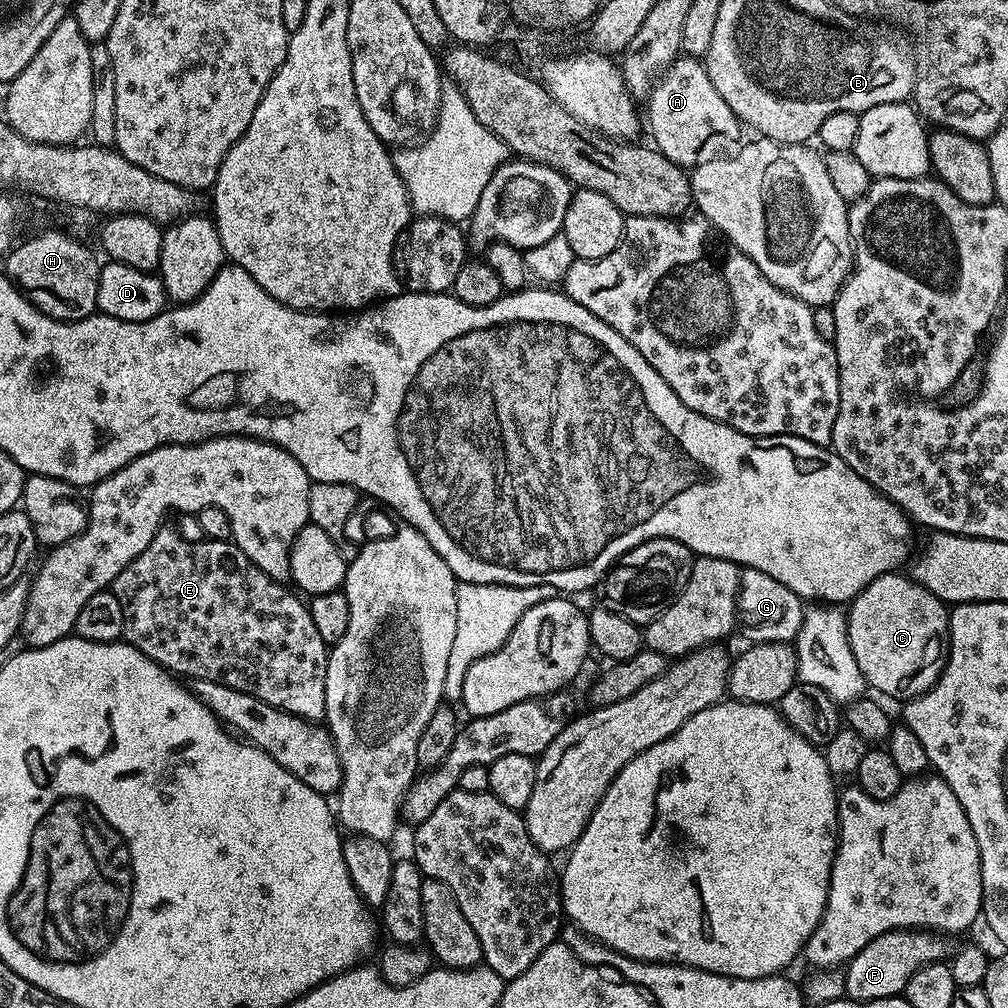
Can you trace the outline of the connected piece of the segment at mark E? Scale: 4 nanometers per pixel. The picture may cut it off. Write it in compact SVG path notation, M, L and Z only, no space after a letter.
M161 526L154 534L150 546L146 546L146 550L142 550L142 554L138 554L138 558L134 558L134 562L130 562L130 566L126 566L126 570L122 570L122 574L118 574L118 578L114 578L110 590L118 598L118 602L122 602L123 639L127 643L133 644L138 650L142 650L142 654L146 654L146 658L150 658L156 664L161 664L163 668L167 668L177 677L188 676L187 678L192 680L222 682L222 686L242 690L278 710L301 716L309 722L320 722L324 720L326 710L326 666L330 646L326 642L322 642L322 637L314 626L314 618L310 614L308 604L300 601L301 597L291 587L288 587L289 589L284 587L288 586L279 580L270 578L262 570L258 570L258 566L254 566L254 562L250 562L250 558L246 558L246 554L242 554L242 550L234 542L207 538L198 542L186 542L178 535L175 527Z

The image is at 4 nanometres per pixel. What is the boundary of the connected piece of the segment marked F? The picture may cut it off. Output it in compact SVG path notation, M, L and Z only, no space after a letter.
M901 930L887 932L870 942L853 960L849 960L843 973L844 991L850 1000L877 1000L903 993L906 982L922 966L943 961L944 944L939 935L928 930Z

